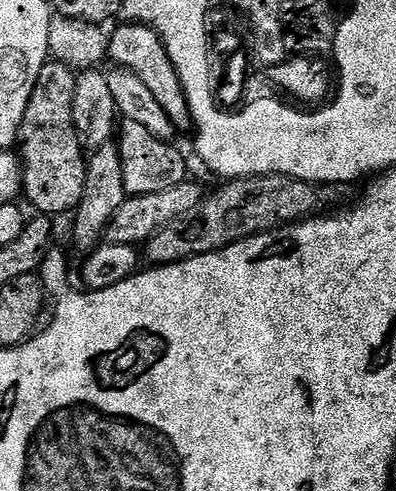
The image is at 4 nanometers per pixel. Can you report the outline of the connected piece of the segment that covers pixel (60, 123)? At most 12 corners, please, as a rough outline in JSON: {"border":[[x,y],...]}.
{"border":[[48,61],[23,114],[21,190],[34,212],[76,212],[86,152],[76,74]]}

